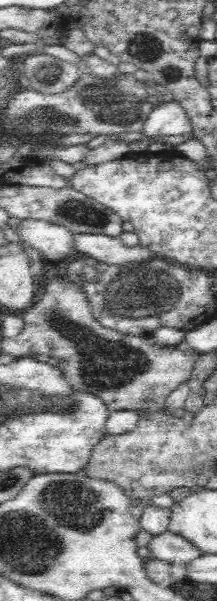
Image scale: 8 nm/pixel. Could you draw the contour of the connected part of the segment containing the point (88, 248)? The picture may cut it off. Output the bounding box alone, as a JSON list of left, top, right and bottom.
[72,233,156,264]

